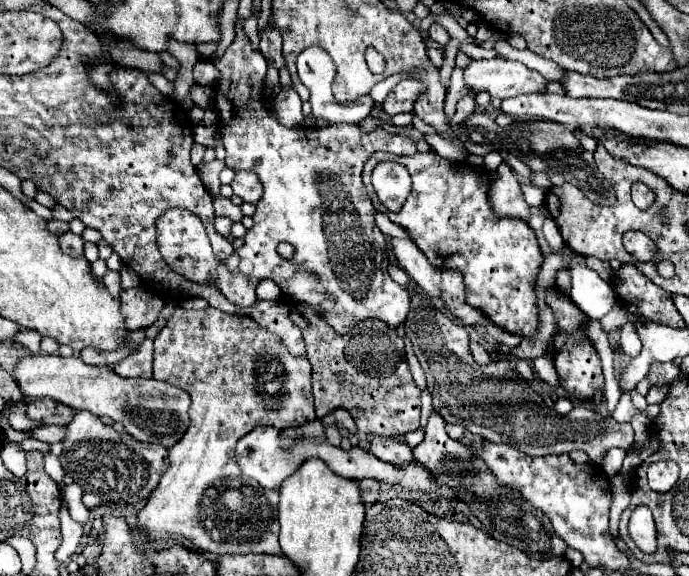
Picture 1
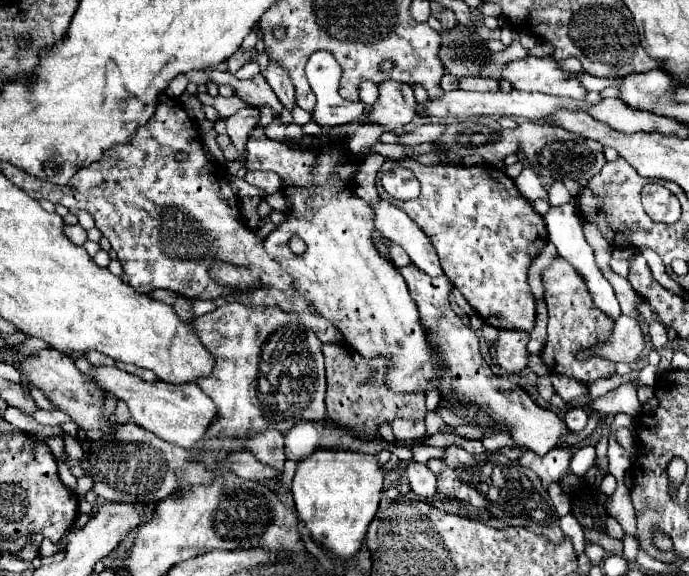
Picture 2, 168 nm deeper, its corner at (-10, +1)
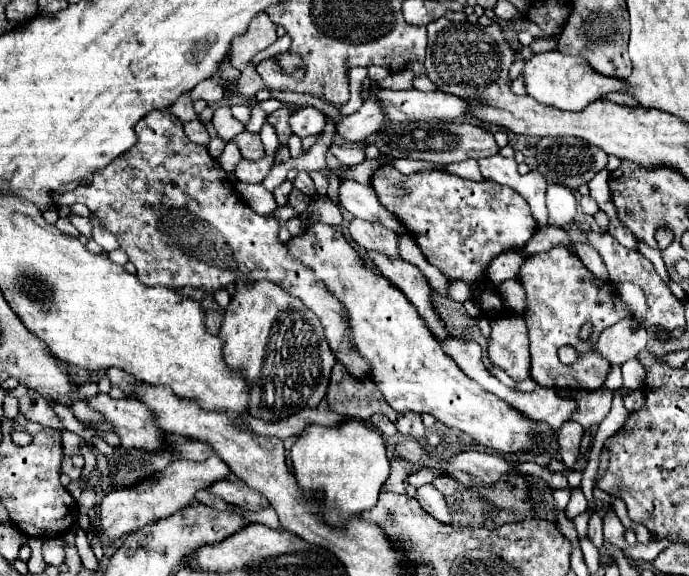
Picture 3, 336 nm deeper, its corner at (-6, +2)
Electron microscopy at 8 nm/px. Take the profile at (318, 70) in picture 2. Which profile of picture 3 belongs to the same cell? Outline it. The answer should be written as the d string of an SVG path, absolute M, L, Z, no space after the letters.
M302 107L296 113L290 115L290 129L294 135L298 135L300 139L308 137L308 135L318 135L324 129L324 119L326 115L314 107Z

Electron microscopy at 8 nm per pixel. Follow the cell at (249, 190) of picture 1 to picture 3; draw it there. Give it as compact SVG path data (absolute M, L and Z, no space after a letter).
M266 153L264 159L260 161L248 161L248 159L242 159L238 165L236 165L236 177L238 181L242 183L262 183L264 177L268 175L270 167L274 163L274 155Z

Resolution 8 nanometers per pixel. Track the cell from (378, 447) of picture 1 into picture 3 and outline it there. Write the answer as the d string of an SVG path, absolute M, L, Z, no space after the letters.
M424 485L418 489L418 503L422 505L422 509L432 515L434 519L438 519L440 523L448 523L452 525L452 513L448 503L444 501L444 495L434 487L434 485Z

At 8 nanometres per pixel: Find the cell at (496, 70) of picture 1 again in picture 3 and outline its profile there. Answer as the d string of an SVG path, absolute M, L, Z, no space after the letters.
M560 51L538 53L532 59L528 59L524 67L524 79L526 79L528 95L532 95L536 101L544 105L564 109L564 111L582 111L584 107L588 107L594 101L600 101L608 93L630 89L630 85L624 79L596 73L584 57L562 55Z

